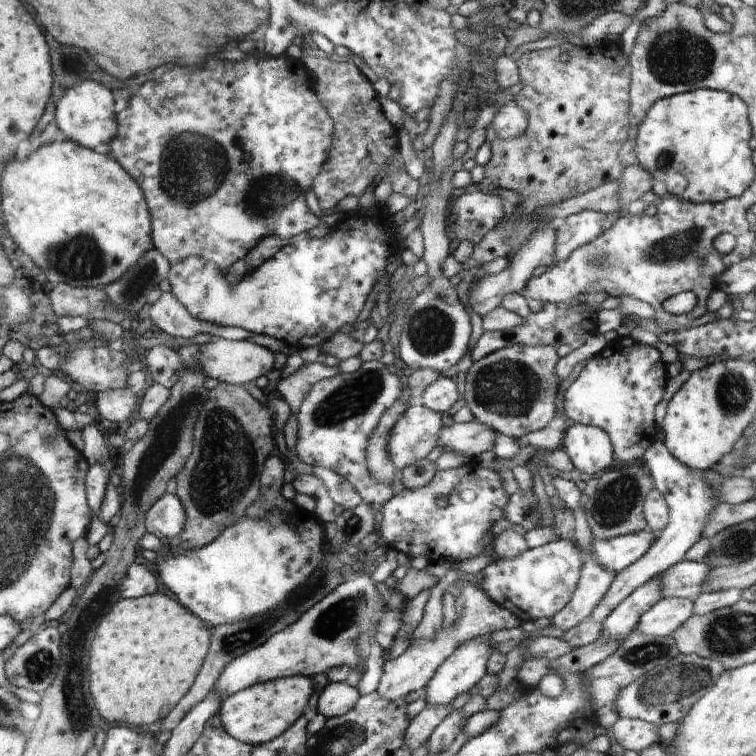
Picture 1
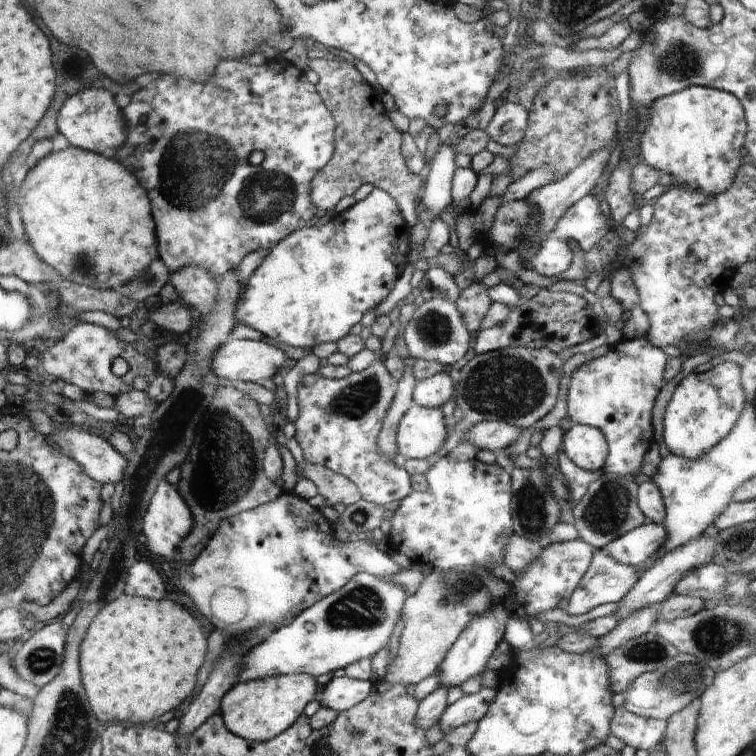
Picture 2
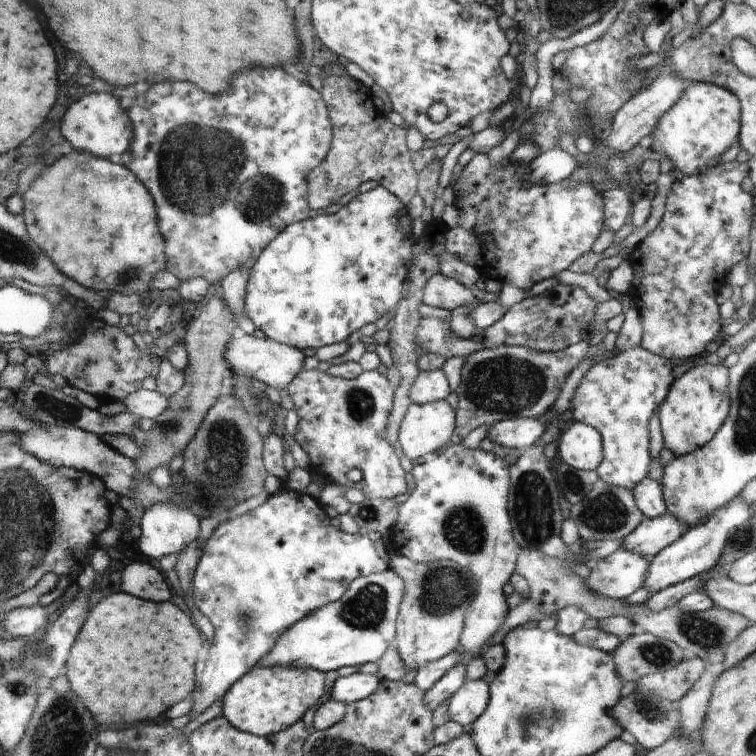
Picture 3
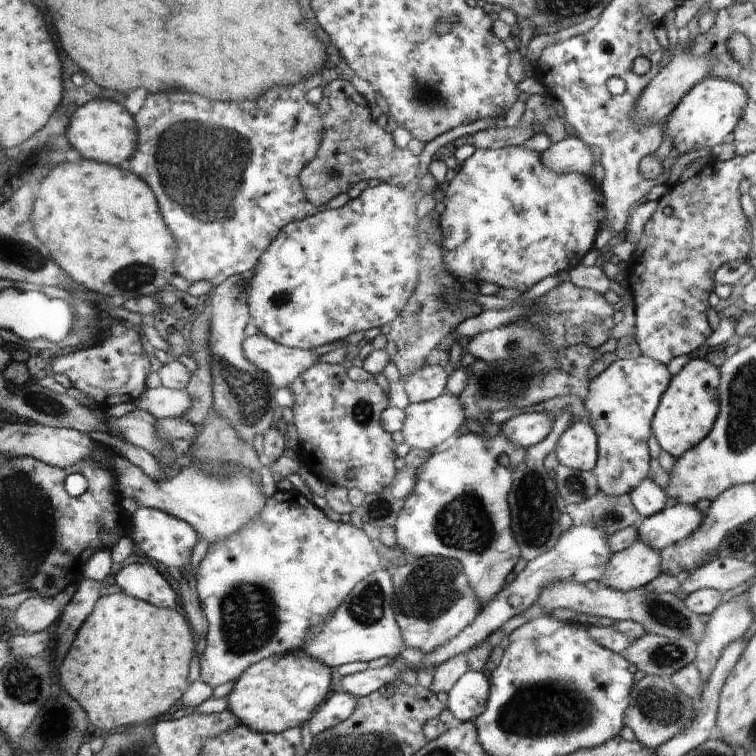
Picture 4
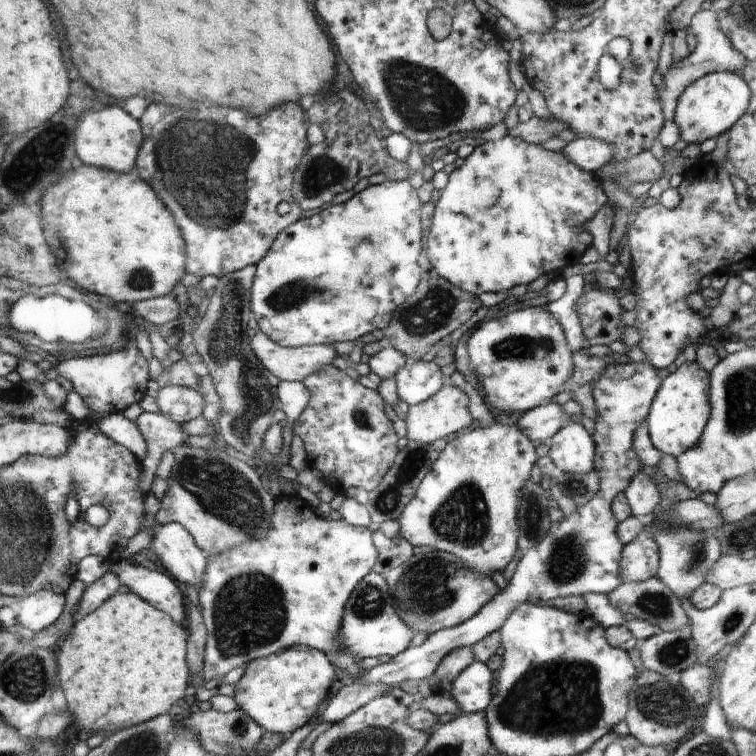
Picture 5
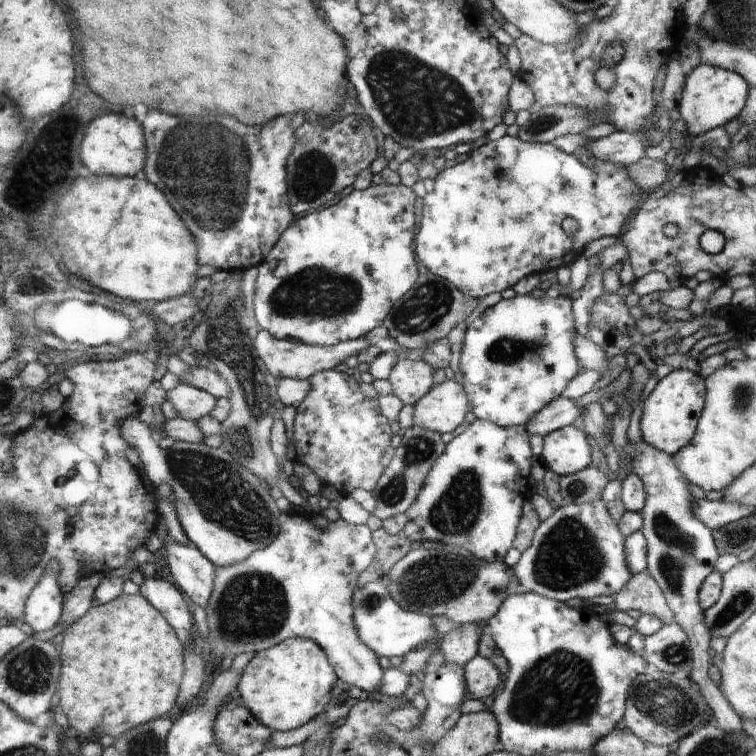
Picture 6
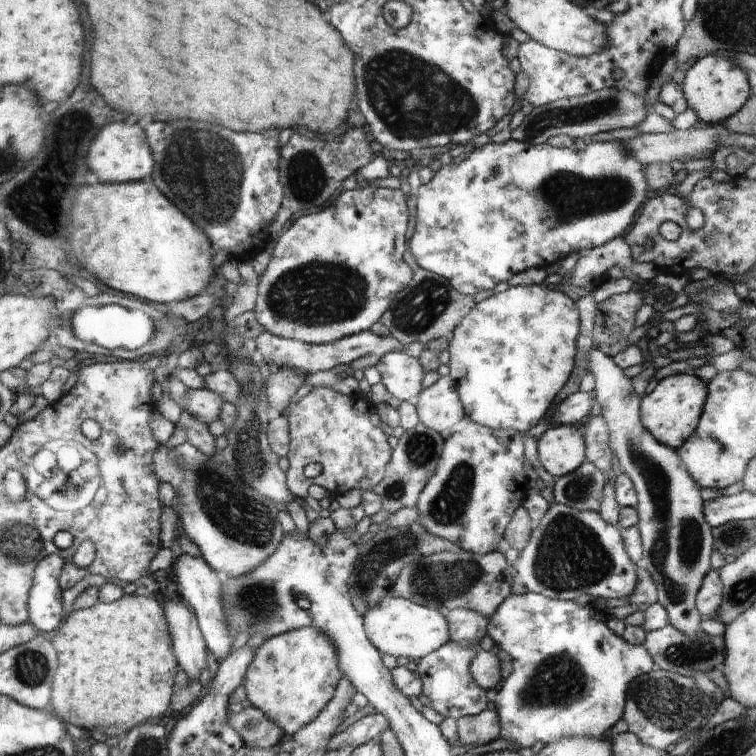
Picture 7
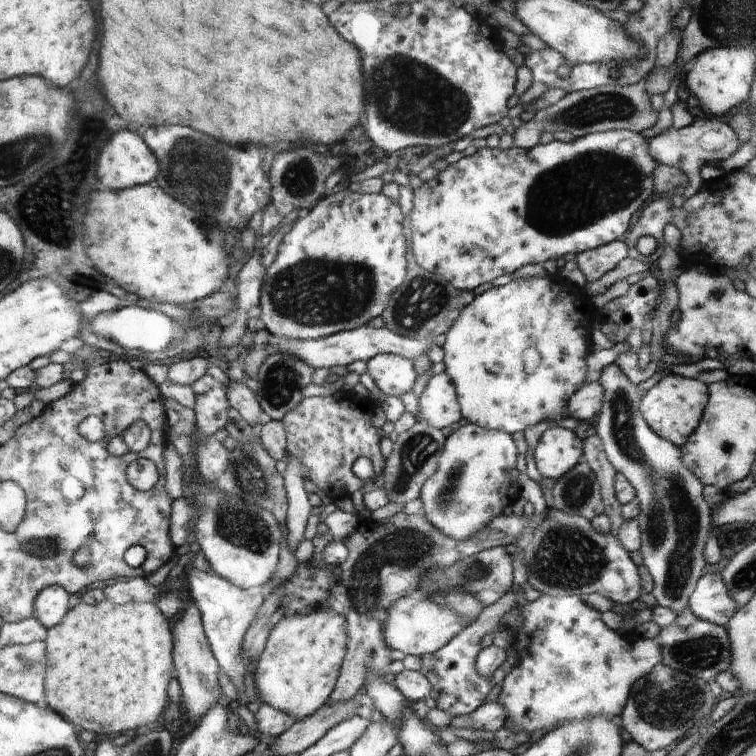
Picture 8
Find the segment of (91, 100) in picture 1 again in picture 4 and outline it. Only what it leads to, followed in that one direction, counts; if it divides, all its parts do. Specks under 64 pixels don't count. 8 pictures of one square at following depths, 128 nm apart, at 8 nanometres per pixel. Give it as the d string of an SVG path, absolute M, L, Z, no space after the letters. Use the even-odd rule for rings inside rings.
M92 100L74 112L66 138L74 146L72 150L78 150L76 154L81 158L120 166L125 160L132 159L137 150L137 123L122 104L112 100Z

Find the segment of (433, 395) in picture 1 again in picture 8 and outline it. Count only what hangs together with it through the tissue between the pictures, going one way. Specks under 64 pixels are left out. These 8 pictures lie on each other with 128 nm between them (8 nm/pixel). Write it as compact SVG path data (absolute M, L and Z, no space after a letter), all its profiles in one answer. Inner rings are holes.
M392 353L377 354L366 361L367 372L386 396L404 396L416 380L413 361Z

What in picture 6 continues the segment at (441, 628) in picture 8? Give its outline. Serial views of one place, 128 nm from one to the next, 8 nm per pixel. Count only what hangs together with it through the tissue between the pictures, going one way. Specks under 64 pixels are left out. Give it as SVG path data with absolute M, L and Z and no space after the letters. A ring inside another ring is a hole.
M368 582L366 586L357 588L353 596L354 628L360 636L360 640L376 654L376 656L406 656L408 652L416 650L418 646L426 644L428 640L436 638L439 632L432 624L430 616L424 616L420 612L408 612L400 608L394 598L390 596L387 587L378 582Z

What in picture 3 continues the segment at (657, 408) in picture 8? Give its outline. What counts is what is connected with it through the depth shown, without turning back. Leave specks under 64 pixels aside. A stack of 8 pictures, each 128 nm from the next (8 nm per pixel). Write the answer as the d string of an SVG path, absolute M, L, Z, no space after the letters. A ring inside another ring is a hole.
M697 362L690 370L674 380L660 406L660 426L662 427L665 448L674 456L684 456L702 448L714 438L718 428L724 424L730 412L730 392L728 384L729 368L722 363Z

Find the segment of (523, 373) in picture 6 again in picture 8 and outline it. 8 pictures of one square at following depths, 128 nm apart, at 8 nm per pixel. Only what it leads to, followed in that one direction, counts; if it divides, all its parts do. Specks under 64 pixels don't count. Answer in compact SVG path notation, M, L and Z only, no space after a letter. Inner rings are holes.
M558 273L547 274L546 276L542 276L542 278L520 278L520 280L513 280L504 286L492 287L486 292L476 295L474 300L470 304L467 304L466 308L461 310L460 314L456 317L450 330L445 334L446 341L442 346L442 350L444 350L443 362L446 367L445 373L454 383L462 416L469 423L477 424L484 428L506 431L510 434L524 432L527 428L538 424L538 422L542 422L542 420L555 421L566 417L568 415L568 410L566 410L568 398L578 388L582 388L587 383L586 366L588 364L586 360L588 360L588 355L591 353L590 338L592 324L601 324L602 322L602 307L593 307L591 303L592 299L591 296L588 296L584 288L568 282L566 278L560 277ZM530 348L536 352L536 356L540 356L540 362L534 368L526 368L526 362L524 362L524 352L530 350Z

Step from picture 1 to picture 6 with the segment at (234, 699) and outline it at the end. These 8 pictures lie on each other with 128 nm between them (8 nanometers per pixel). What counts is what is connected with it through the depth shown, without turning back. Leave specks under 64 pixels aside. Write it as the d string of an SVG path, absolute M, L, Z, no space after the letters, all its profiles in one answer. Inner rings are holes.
M296 637L254 654L242 671L237 690L244 706L262 726L284 732L324 714L334 702L331 693L337 682L326 652L316 642Z

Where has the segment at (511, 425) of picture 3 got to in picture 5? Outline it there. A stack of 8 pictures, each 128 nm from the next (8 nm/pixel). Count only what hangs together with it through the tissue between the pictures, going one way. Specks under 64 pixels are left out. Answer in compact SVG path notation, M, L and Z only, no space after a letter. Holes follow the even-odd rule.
M554 402L543 403L536 408L532 408L532 410L521 413L514 419L518 430L530 442L536 444L549 443L551 436L554 436L569 421L571 420L567 418L562 405L554 404Z

